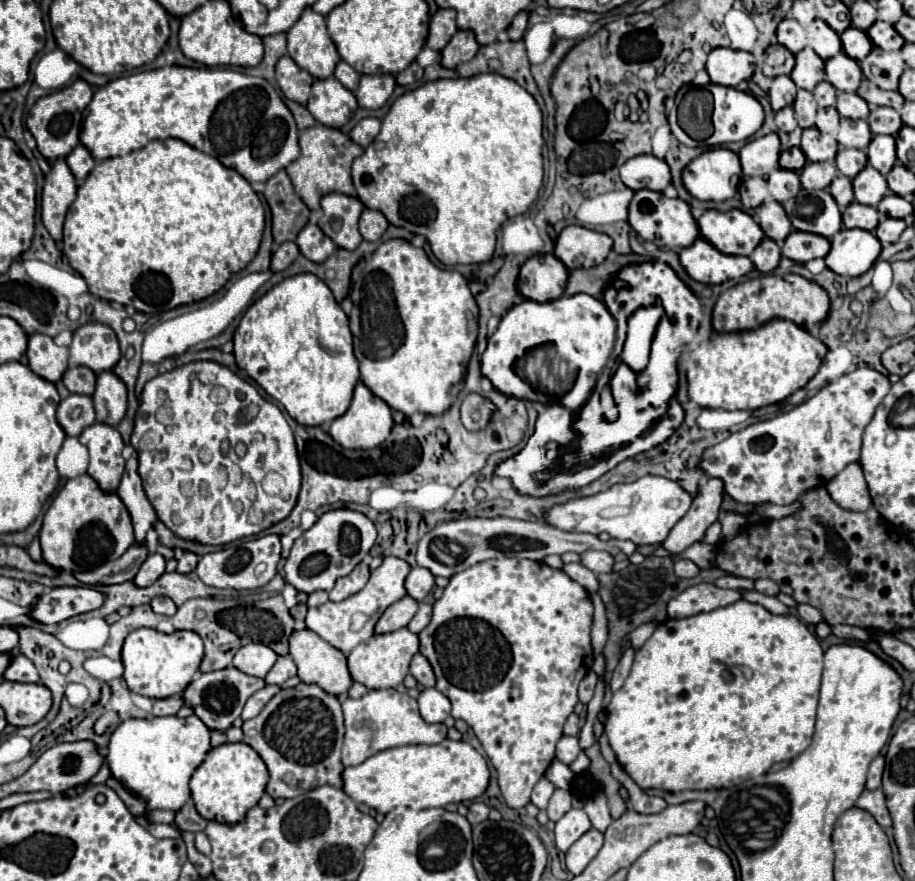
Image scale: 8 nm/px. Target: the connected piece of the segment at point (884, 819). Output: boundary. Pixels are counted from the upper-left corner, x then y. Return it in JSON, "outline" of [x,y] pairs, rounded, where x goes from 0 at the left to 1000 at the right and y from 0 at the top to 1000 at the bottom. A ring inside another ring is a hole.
{"outline":[[[943,897],[943,901],[937,908],[937,917],[948,919],[958,931],[961,938],[965,938],[965,940],[974,938],[974,926],[969,922],[967,904],[963,897]]]}

